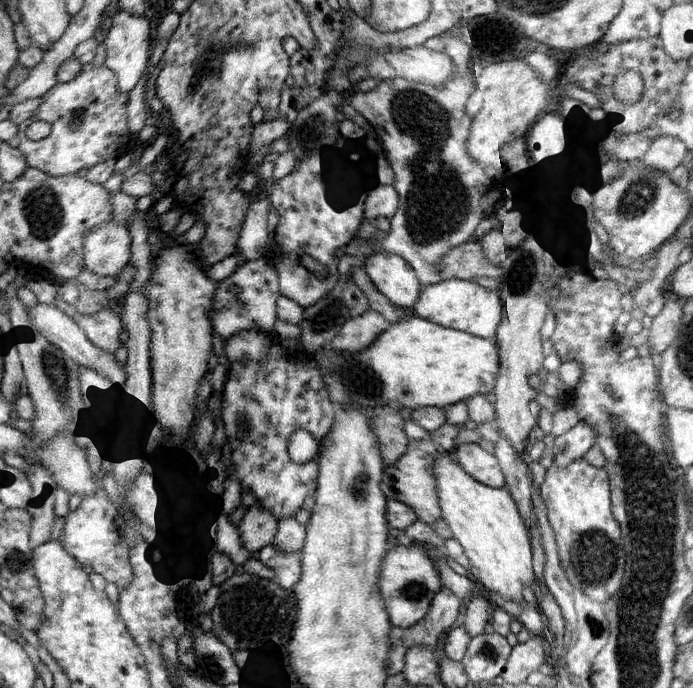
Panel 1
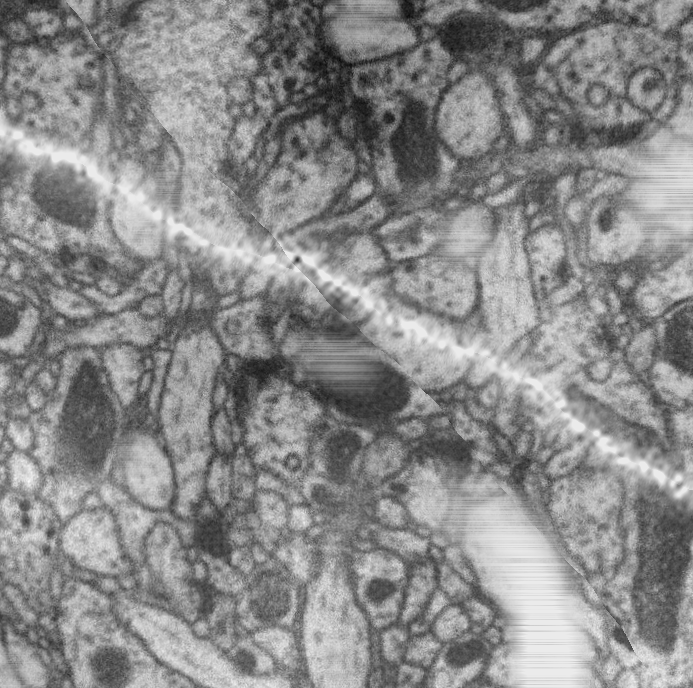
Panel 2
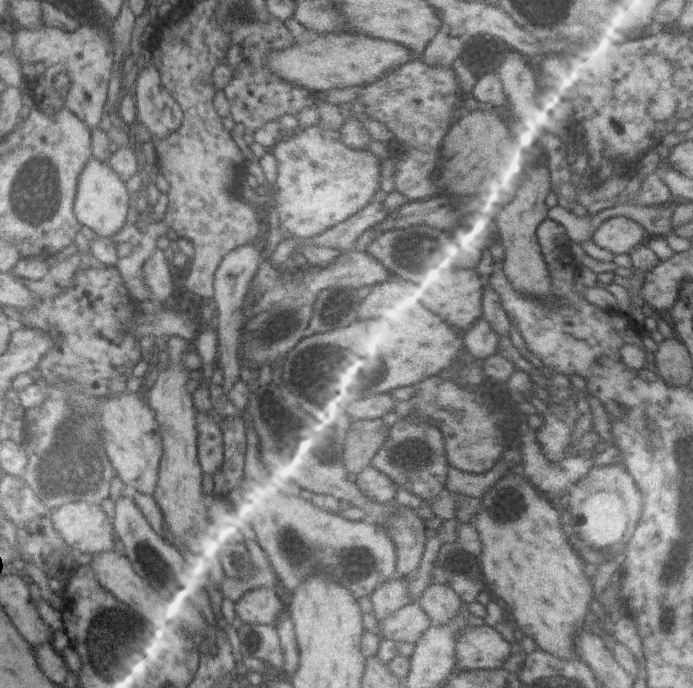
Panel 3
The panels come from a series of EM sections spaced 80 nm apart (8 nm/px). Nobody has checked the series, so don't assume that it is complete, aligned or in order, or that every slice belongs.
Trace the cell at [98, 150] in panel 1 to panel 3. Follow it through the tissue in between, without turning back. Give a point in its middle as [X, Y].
[90, 59]

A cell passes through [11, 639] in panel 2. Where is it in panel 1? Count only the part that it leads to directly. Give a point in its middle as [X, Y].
[13, 664]

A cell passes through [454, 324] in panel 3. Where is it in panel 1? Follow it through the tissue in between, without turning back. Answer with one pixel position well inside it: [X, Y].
[465, 305]

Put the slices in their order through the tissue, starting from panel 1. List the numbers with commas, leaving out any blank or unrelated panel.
1, 2, 3

